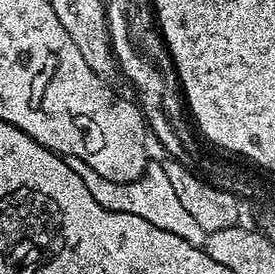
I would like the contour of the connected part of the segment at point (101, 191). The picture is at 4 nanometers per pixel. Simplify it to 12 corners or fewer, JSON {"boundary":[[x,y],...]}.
{"boundary":[[87,163],[69,166],[107,211],[139,215],[201,247],[206,233],[183,208],[161,163],[126,185]]}

